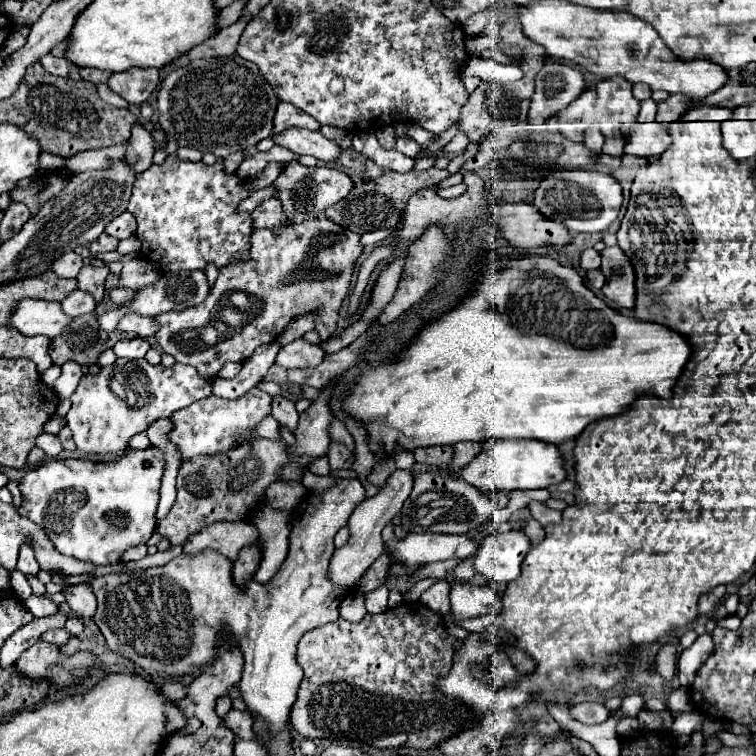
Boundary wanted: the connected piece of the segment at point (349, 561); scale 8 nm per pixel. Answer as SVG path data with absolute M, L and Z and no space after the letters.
M396 470L388 480L386 484L382 486L382 490L370 498L370 500L364 500L362 506L358 506L350 520L348 520L348 528L350 528L350 542L346 546L342 546L340 550L334 552L332 556L332 562L330 562L330 580L334 584L340 584L340 586L354 586L358 584L360 576L368 570L368 566L384 552L384 542L380 538L380 532L382 528L394 520L400 510L402 510L402 504L404 500L408 498L410 490L412 490L412 484L414 484L414 478L410 472L402 472L402 470Z

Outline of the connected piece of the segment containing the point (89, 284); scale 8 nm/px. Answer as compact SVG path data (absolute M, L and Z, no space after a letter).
M84 266L82 272L78 274L78 288L86 290L94 296L96 304L102 302L104 298L104 280L108 276L108 266Z

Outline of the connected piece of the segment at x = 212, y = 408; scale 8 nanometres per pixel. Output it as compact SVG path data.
M254 388L236 400L222 400L218 396L208 396L204 400L190 404L188 408L178 410L172 416L174 430L170 432L170 440L180 446L182 458L226 452L234 448L238 442L250 438L248 430L254 428L268 414L270 414L270 394L262 392L260 388Z

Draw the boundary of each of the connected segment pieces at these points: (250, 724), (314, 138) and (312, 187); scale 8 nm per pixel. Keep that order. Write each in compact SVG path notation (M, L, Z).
M230 710L228 716L224 718L226 726L236 734L236 738L242 740L256 740L256 732L254 732L254 718L246 712L240 710Z
M288 128L286 132L280 132L278 136L272 136L272 140L294 154L308 154L314 156L320 162L336 160L340 154L340 148L336 142L324 138L320 132L302 130L302 128Z
M292 162L288 164L280 176L274 180L274 186L278 190L278 198L282 200L282 206L284 206L284 212L288 216L288 220L292 224L298 224L298 222L304 222L304 220L314 220L314 218L320 218L322 212L336 204L338 200L342 200L350 188L354 186L352 180L336 170L336 168L328 168L328 166L314 166L314 168L306 168L298 162Z

